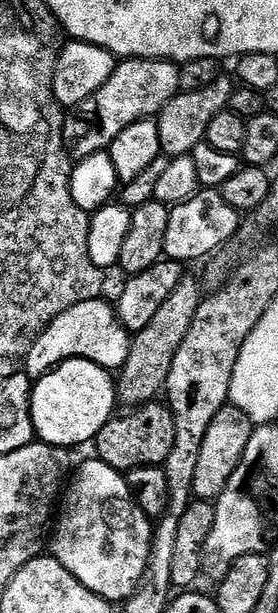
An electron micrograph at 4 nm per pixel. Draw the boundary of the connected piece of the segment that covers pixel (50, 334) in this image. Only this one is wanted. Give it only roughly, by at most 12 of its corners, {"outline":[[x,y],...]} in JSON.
{"outline":[[104,299],[63,311],[23,372],[37,382],[68,360],[120,369],[132,337]]}

